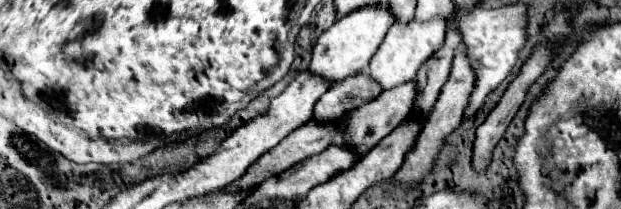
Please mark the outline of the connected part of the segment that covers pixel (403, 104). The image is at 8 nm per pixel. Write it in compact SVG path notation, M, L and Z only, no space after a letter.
M415 82L381 92L381 96L377 96L375 100L353 110L353 116L349 116L349 132L345 132L343 140L349 140L349 144L357 144L357 148L361 148L361 156L367 154L393 128L397 128L397 124L401 124L401 120L407 118L407 114L411 112L411 106L413 106L413 98L415 98Z

